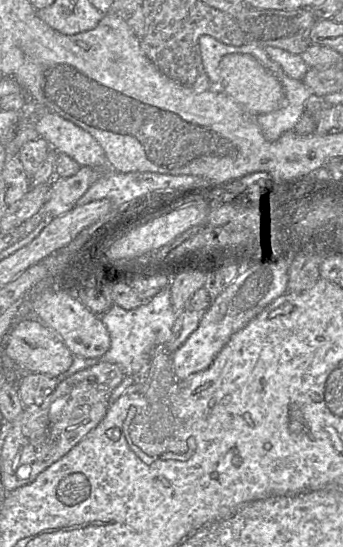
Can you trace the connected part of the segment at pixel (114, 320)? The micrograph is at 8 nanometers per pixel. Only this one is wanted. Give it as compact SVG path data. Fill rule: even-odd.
M171 280L159 293L150 300L144 301L137 308L125 310L117 304L113 304L109 310L100 315L110 335L110 348L100 359L91 359L79 355L73 355L73 361L69 369L57 376L60 380L77 371L88 368L98 360L117 364L125 376L136 376L136 378L147 378L149 372L149 360L153 356L154 349L166 344L171 340L172 328L177 317L171 303Z

